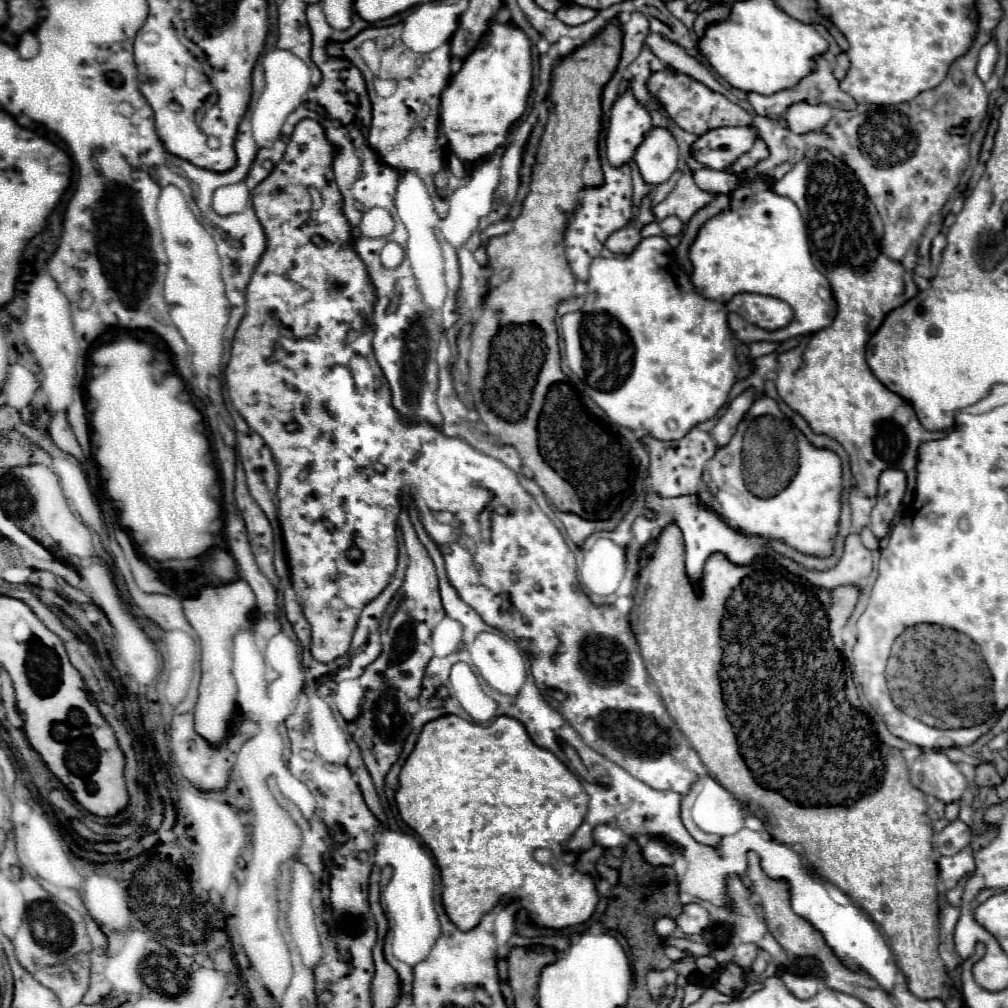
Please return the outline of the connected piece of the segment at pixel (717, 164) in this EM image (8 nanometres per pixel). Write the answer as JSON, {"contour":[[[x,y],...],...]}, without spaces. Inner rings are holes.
{"contour":[[[718,127],[692,143],[692,157],[708,169],[730,169],[756,139],[754,127]]]}

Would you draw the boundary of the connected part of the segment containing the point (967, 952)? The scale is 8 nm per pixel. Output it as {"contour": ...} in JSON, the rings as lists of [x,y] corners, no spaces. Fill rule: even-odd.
{"contour":[[[956,927],[954,941],[956,941],[956,951],[960,953],[962,959],[968,959],[974,953],[976,943],[984,943],[988,937],[992,937],[984,927]]]}

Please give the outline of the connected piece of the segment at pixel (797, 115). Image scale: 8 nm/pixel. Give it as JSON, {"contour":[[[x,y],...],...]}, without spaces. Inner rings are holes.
{"contour":[[[806,102],[791,105],[785,116],[790,131],[804,135],[826,129],[832,119],[832,107],[828,105],[810,105]]]}

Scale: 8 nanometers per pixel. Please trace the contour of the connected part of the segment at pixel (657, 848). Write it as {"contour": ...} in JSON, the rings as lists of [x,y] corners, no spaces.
{"contour":[[[648,841],[648,845],[642,849],[642,855],[654,867],[658,867],[658,865],[674,865],[674,857],[672,857],[672,853],[668,851],[668,847],[662,841]]]}

